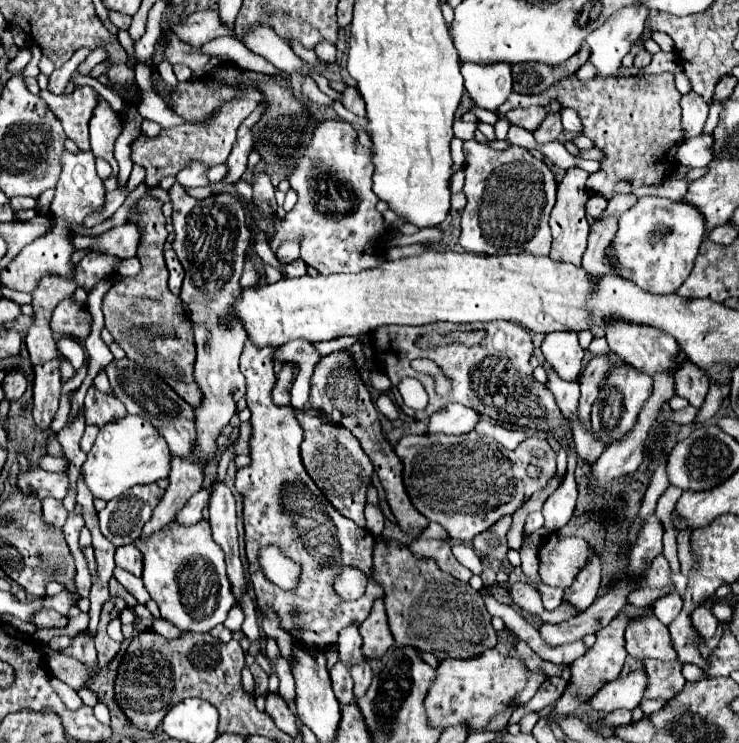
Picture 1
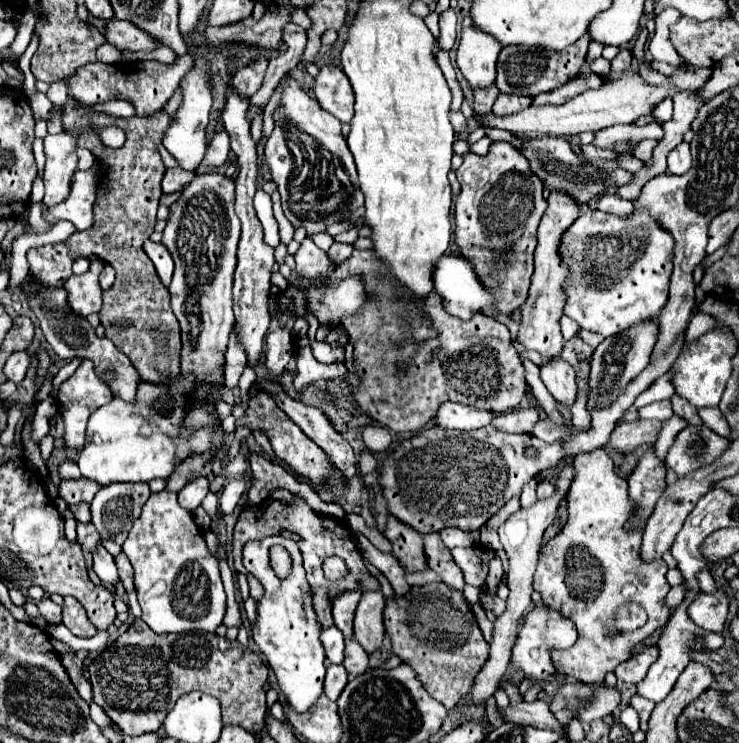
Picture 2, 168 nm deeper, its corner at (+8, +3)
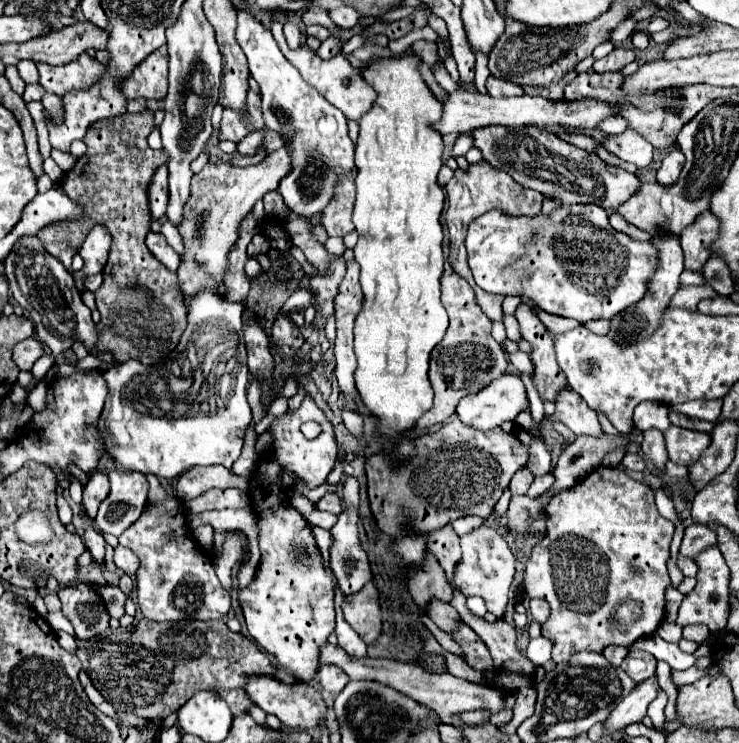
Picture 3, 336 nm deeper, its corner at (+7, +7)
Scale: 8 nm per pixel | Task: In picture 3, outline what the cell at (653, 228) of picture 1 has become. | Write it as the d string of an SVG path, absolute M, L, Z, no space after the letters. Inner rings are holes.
M560 205L550 215L544 215L538 225L530 217L512 217L512 225L508 219L506 213L494 209L474 219L468 227L468 265L480 289L502 295L518 295L522 291L542 311L570 317L578 323L612 319L646 295L648 277L656 271L658 251L650 241L640 243L614 231L608 223L606 209L598 205ZM524 229L530 229L532 235L524 245L524 253L516 257L506 255L502 247L520 241ZM500 235L512 237L506 239Z

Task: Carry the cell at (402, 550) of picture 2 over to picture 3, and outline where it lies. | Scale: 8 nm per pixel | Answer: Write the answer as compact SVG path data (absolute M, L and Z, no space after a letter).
M432 553L426 555L426 563L420 571L412 573L412 579L408 583L410 595L420 611L428 611L428 603L432 599L438 599L442 603L450 603L452 599L452 587L446 581L446 575L442 567L438 565L436 557Z

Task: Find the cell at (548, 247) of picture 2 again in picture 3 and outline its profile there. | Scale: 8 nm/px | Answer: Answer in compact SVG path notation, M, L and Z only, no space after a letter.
M522 303L514 317L520 323L520 335L524 341L530 343L530 359L534 363L532 383L542 401L556 401L558 393L568 387L566 377L562 375L556 355L554 355L554 341L548 329L542 325L538 315L530 309L530 305Z

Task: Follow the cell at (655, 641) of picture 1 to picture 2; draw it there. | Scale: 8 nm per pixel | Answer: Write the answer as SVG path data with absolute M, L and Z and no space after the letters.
M649 645L643 651L639 651L635 657L619 663L615 667L615 675L617 675L617 679L621 679L625 683L639 683L647 675L649 667L657 661L657 657L659 657L657 647Z

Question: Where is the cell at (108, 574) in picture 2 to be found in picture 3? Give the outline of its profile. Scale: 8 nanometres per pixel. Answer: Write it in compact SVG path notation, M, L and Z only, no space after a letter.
M86 527L82 531L82 541L88 547L88 551L94 555L94 559L98 559L100 563L104 561L104 537L100 531L96 531L94 527Z

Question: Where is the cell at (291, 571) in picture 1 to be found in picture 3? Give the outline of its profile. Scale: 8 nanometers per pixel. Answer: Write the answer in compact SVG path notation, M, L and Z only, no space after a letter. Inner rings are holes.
M308 393L296 411L276 417L268 431L272 443L258 457L256 469L250 475L250 499L258 517L258 545L262 555L252 583L248 587L238 587L238 603L252 639L264 651L272 653L282 669L298 675L300 681L310 681L318 671L320 647L334 631L336 579L322 563L322 553L312 535L310 521L290 503L288 493L292 487L284 485L282 475L288 473L290 477L302 479L308 489L326 483L336 463L338 445L330 419ZM306 421L322 425L320 437L308 441L302 435L300 425Z

